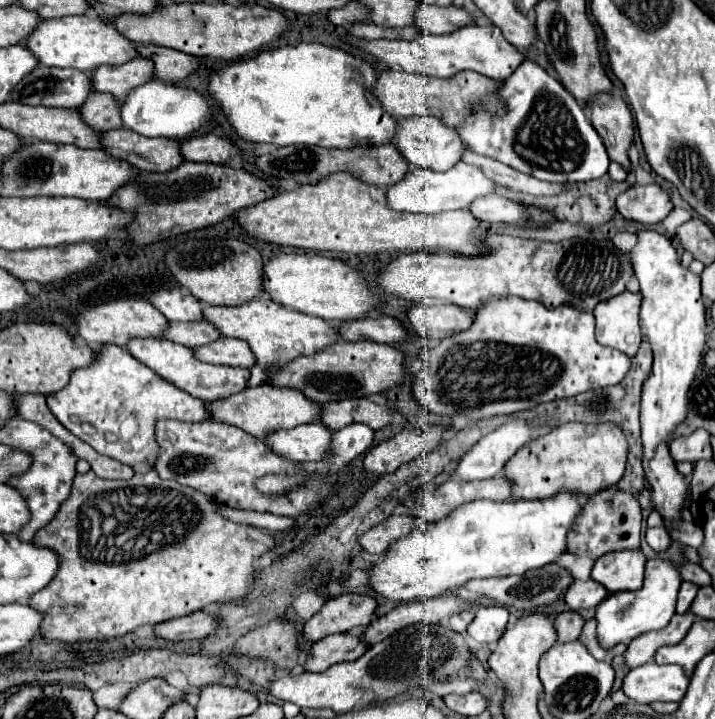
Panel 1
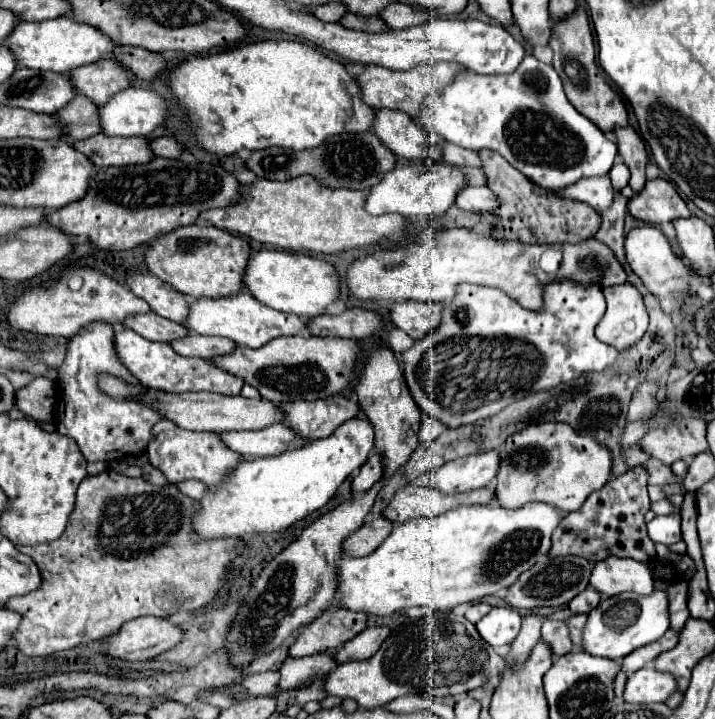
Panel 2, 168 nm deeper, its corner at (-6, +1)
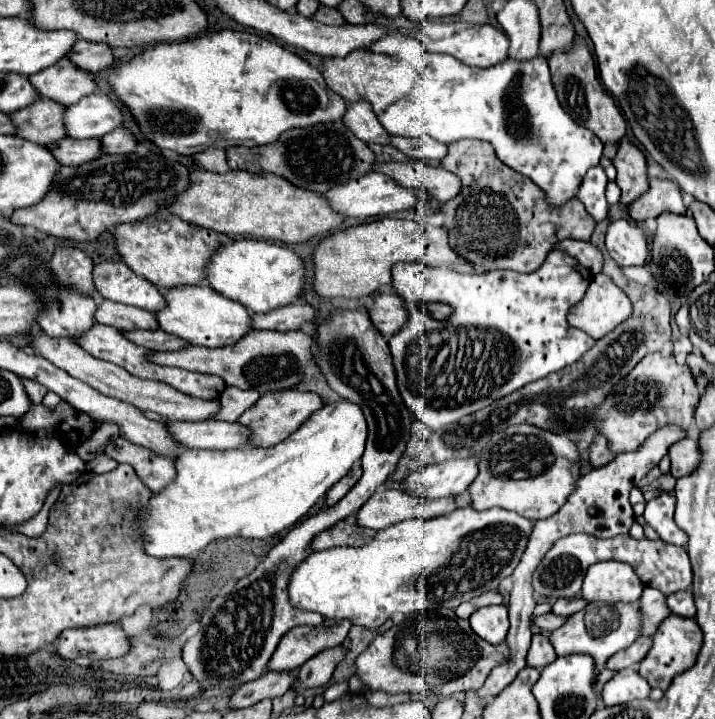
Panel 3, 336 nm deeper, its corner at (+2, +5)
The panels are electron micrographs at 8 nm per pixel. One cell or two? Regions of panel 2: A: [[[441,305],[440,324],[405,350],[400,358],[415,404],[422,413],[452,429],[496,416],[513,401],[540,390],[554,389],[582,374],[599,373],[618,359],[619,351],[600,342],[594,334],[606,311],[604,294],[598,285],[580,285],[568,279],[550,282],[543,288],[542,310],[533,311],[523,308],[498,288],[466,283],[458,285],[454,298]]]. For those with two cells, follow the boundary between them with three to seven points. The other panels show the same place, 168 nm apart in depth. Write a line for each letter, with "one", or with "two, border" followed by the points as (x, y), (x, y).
A: one

